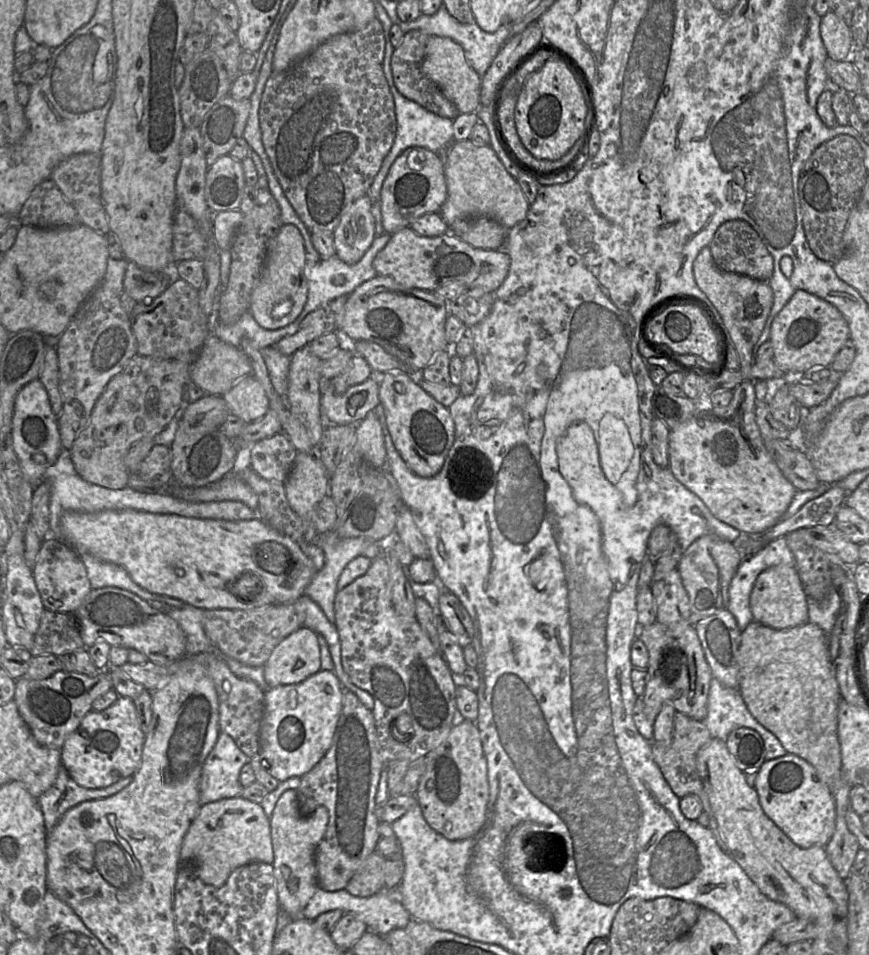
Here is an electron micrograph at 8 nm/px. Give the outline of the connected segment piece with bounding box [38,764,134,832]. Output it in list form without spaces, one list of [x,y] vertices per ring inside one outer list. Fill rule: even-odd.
[[[61,764],[53,786],[38,798],[46,831],[51,831],[69,809],[85,801],[113,796],[126,788],[133,778],[134,775],[105,788],[89,789],[78,785]]]

